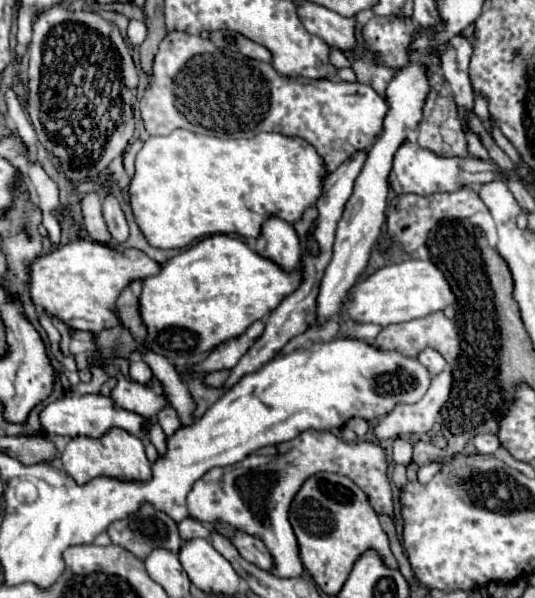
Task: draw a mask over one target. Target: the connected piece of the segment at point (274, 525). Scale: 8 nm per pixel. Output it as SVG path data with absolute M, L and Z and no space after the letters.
M306 430L298 434L298 438L284 442L278 448L280 452L272 458L248 456L246 460L230 466L220 482L216 482L216 470L204 474L188 494L188 512L192 518L198 518L206 524L224 522L230 528L238 528L250 536L260 538L274 560L270 574L278 578L294 578L304 572L302 560L298 556L298 542L288 522L288 508L302 482L320 470L348 476L366 492L376 512L390 516L394 514L390 480L386 476L386 454L378 444L366 440L354 444L340 440L334 432Z

